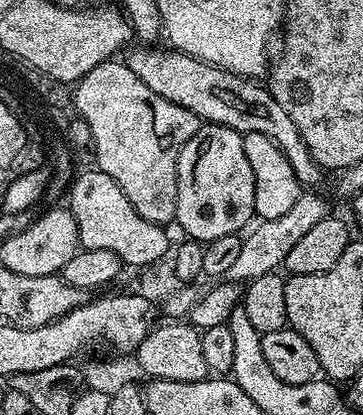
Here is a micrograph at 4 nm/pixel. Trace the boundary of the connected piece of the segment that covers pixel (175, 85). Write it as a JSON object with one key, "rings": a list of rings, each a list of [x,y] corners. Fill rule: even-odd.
{"rings":[[[137,46],[127,57],[129,69],[159,98],[167,98],[167,102],[175,102],[175,106],[183,106],[183,110],[191,110],[204,123],[227,126],[239,133],[267,134],[283,150],[287,162],[291,162],[291,170],[295,170],[295,178],[299,178],[302,189],[313,190],[318,186],[323,170],[311,158],[311,150],[307,150],[307,142],[291,122],[283,106],[275,102],[264,83],[248,76],[231,74],[219,66],[211,66],[199,58],[191,58],[186,52],[175,52],[168,46]]]}

